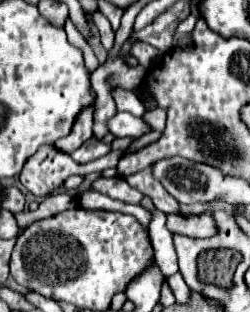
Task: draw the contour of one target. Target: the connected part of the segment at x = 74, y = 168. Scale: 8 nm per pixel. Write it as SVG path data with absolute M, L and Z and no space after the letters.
M40 146L38 152L26 162L24 170L20 172L20 182L28 192L34 196L48 196L62 182L72 174L88 174L88 172L102 172L104 168L116 168L124 150L114 150L94 162L78 164L68 154L62 154L56 146Z

